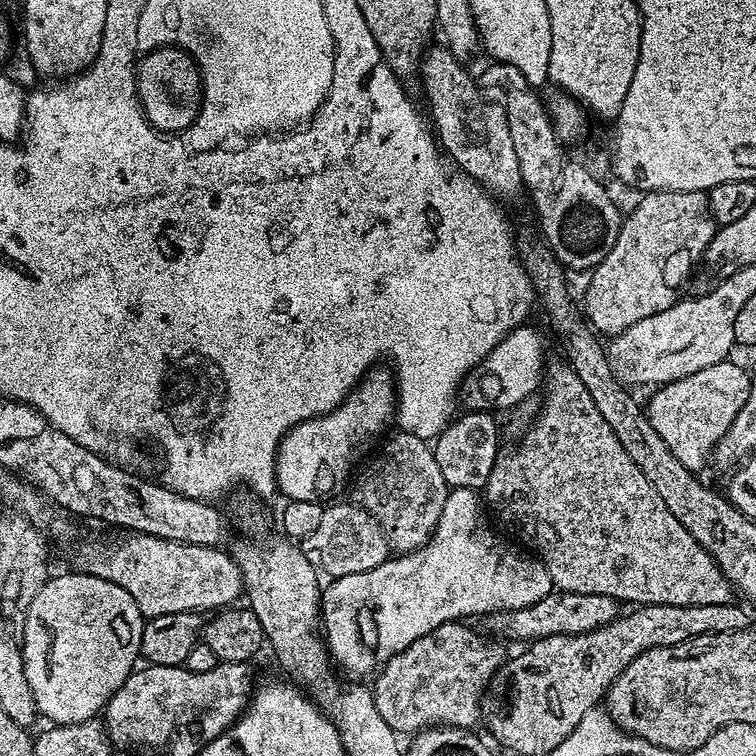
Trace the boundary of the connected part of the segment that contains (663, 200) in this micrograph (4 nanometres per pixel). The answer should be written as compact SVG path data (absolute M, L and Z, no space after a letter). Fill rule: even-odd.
M646 192L632 208L632 213L623 217L618 242L614 250L591 273L588 289L584 292L582 312L593 332L604 338L622 334L634 322L650 318L681 299L684 283L692 276L692 267L704 259L708 243L714 238L718 227L708 210L708 198L702 192Z

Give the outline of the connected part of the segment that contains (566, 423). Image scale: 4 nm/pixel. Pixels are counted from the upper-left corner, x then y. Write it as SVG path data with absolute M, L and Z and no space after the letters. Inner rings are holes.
M567 362L549 363L546 368L546 379L542 384L542 392L543 390L544 405L542 403L539 405L534 419L529 423L533 424L529 426L528 433L521 438L520 445L513 452L506 453L507 451L505 451L503 454L497 455L494 470L490 470L490 478L484 483L482 496L487 507L491 511L492 508L496 511L495 519L509 524L529 544L527 547L546 566L553 585L561 592L606 594L617 602L629 600L632 606L645 604L718 606L733 603L732 583L724 577L722 570L714 562L714 558L694 539L690 530L686 530L686 526L682 526L682 522L678 522L678 518L674 518L674 514L670 514L670 510L666 510L666 502L662 502L662 497L658 494L658 490L654 490L650 478L646 478L646 474L642 474L642 470L638 470L638 466L634 466L634 458L630 458L630 454L626 454L626 450L622 450L622 442L618 442L618 438L610 430L610 422L606 422L606 418L602 418L602 413L598 411L598 406L594 406L594 398L590 398L590 390L586 390L586 386L582 386L582 378L578 378L572 365Z

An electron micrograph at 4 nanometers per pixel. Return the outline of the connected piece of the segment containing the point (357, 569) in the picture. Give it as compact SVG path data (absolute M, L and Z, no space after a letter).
M355 502L331 504L325 507L322 522L318 522L318 527L298 544L304 557L316 567L317 573L325 577L328 575L328 578L362 574L366 570L374 570L374 566L389 559L388 539L385 538L380 523L365 508Z

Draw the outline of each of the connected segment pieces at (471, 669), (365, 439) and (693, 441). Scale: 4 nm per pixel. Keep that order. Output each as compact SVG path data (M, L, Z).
M453 622L451 624L443 624L442 626L438 626L438 630L434 630L430 634L426 634L422 638L418 638L418 642L414 642L410 646L406 646L406 650L402 650L398 654L394 654L394 658L390 658L384 663L383 668L379 669L375 673L374 681L376 680L376 684L373 683L371 685L372 689L372 697L374 698L374 706L378 706L378 714L382 714L382 718L386 718L386 722L390 727L396 731L397 734L404 734L404 732L408 732L407 734L415 734L425 728L430 728L433 726L447 726L450 728L467 728L469 730L475 729L479 725L482 720L482 701L486 695L486 689L489 684L492 682L493 676L496 675L497 672L500 671L501 668L504 667L506 663L506 655L504 656L504 652L499 648L496 643L491 639L485 638L479 631L471 632L470 629L467 628L467 623L464 622Z
M384 366L373 367L371 371L369 371L368 375L365 376L364 379L361 380L360 383L357 384L356 387L348 393L348 397L344 399L336 408L332 409L332 411L329 412L328 415L315 416L315 418L312 420L303 420L300 424L295 424L295 426L293 426L293 428L290 429L290 431L287 432L280 440L280 448L276 451L276 487L281 493L285 492L285 497L287 497L288 500L314 500L317 502L324 502L327 501L329 498L332 498L327 498L327 496L334 495L335 492L338 491L339 488L347 482L348 475L350 475L349 480L350 477L353 475L352 460L356 460L359 458L360 451L362 451L363 448L367 446L367 444L374 443L376 439L378 439L377 441L379 441L381 437L385 435L384 427L386 427L388 423L390 425L393 423L396 414L396 386L394 383L394 376L387 367L385 368L386 369L384 369Z
M729 358L714 362L714 366L706 366L706 370L698 370L698 374L661 384L653 391L656 393L652 401L646 404L650 426L658 430L662 442L666 442L674 458L694 473L699 473L700 467L713 459L722 434L730 430L734 418L738 418L738 410L742 410L750 398L753 377L734 360Z

